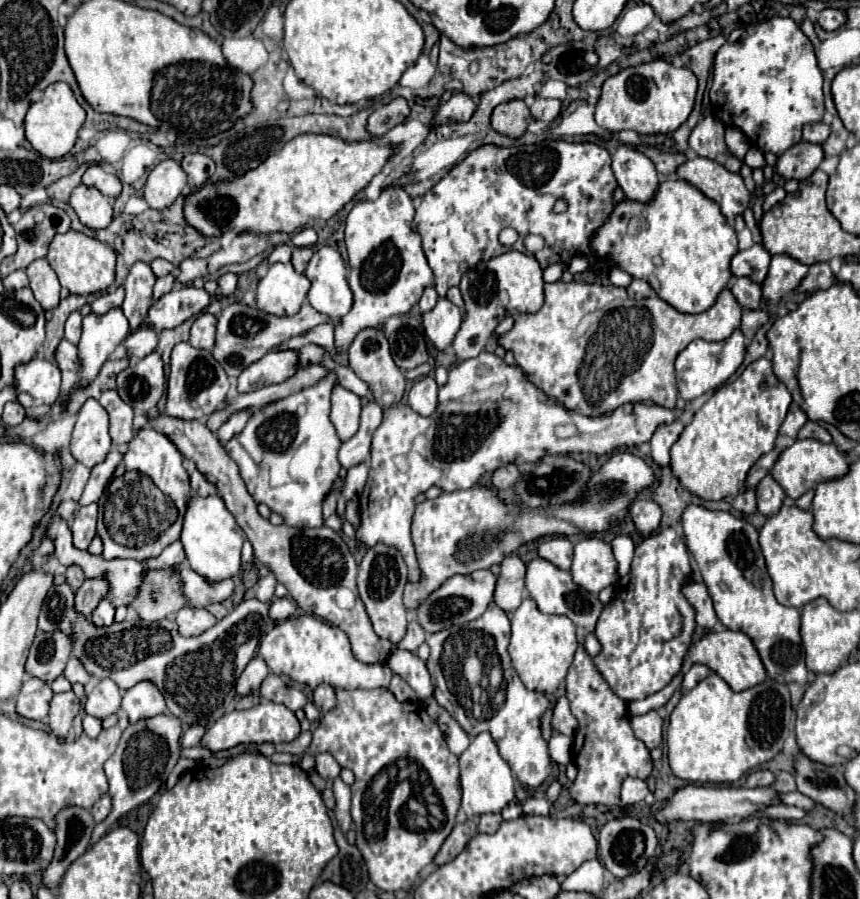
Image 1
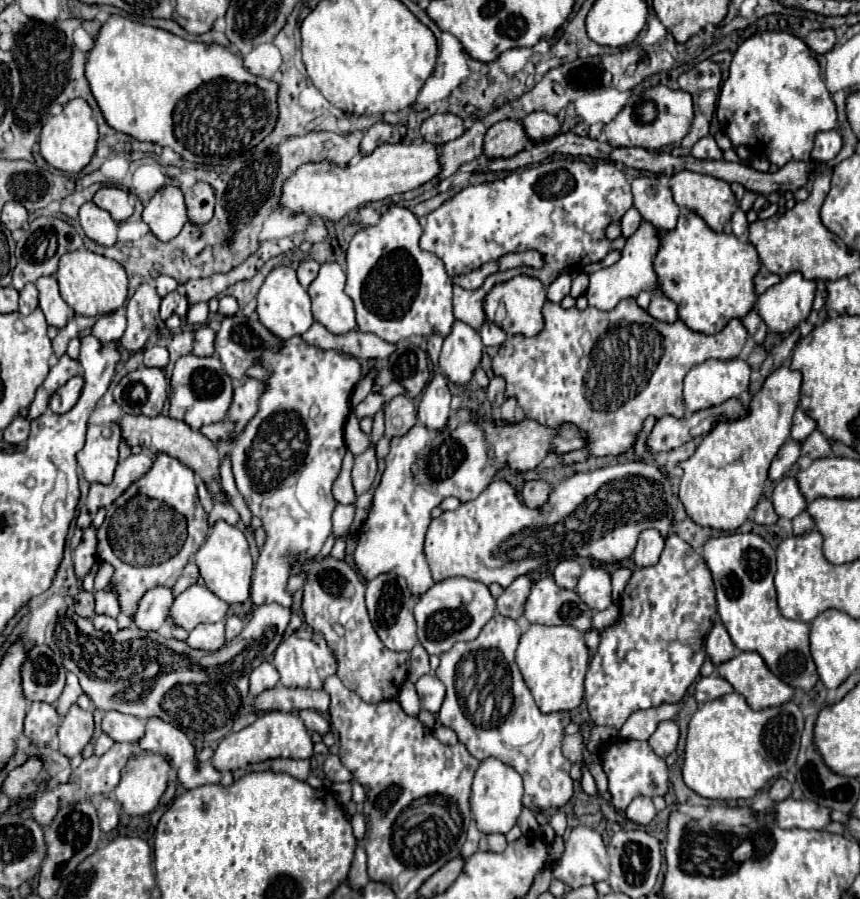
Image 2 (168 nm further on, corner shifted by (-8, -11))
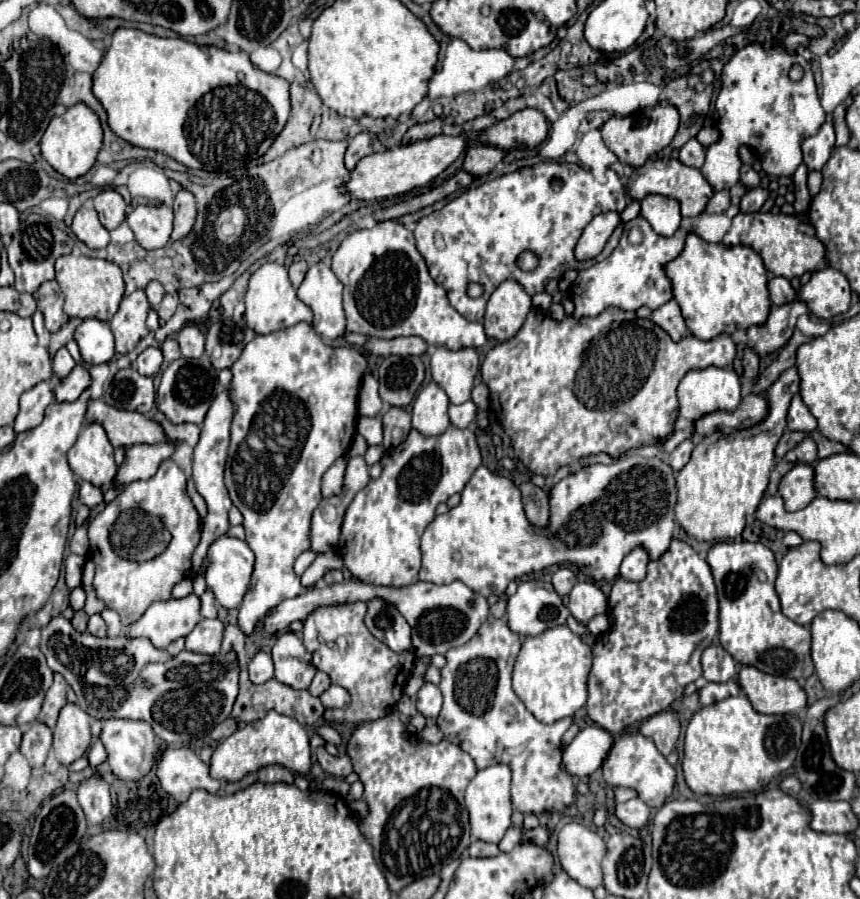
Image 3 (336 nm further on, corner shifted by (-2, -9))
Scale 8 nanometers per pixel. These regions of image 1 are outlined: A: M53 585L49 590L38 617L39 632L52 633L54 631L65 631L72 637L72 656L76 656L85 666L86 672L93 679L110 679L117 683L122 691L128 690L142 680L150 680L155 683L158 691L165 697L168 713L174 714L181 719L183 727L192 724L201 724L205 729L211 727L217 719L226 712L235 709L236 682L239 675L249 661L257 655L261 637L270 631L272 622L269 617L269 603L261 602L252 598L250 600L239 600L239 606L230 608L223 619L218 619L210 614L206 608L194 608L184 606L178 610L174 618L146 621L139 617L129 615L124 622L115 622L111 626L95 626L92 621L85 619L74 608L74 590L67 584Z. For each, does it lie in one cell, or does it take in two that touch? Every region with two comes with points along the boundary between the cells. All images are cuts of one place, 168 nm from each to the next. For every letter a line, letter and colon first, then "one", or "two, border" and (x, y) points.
A: two, border (174, 617), (177, 631), (184, 636), (197, 635), (213, 625), (218, 619)

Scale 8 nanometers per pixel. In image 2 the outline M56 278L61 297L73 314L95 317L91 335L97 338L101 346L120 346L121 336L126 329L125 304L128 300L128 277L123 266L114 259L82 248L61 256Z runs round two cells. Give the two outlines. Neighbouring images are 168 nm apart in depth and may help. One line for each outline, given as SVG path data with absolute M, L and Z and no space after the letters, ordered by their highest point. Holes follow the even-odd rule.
M87 248L63 254L56 278L61 297L73 314L98 317L125 308L128 300L128 277L123 266L114 259L92 253Z
M119 308L113 313L107 313L95 317L94 325L91 326L91 335L97 338L102 347L106 345L120 346L121 336L126 329L126 310Z

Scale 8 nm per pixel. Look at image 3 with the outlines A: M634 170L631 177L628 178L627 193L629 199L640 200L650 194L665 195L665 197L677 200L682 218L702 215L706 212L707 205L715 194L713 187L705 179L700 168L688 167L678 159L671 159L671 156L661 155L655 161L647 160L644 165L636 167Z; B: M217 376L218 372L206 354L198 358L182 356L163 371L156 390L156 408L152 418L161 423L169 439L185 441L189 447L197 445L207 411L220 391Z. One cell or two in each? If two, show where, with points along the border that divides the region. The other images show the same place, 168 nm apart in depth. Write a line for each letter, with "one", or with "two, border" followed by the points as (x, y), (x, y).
A: one
B: two, border (155, 412), (159, 411), (173, 423), (192, 422), (200, 426)

